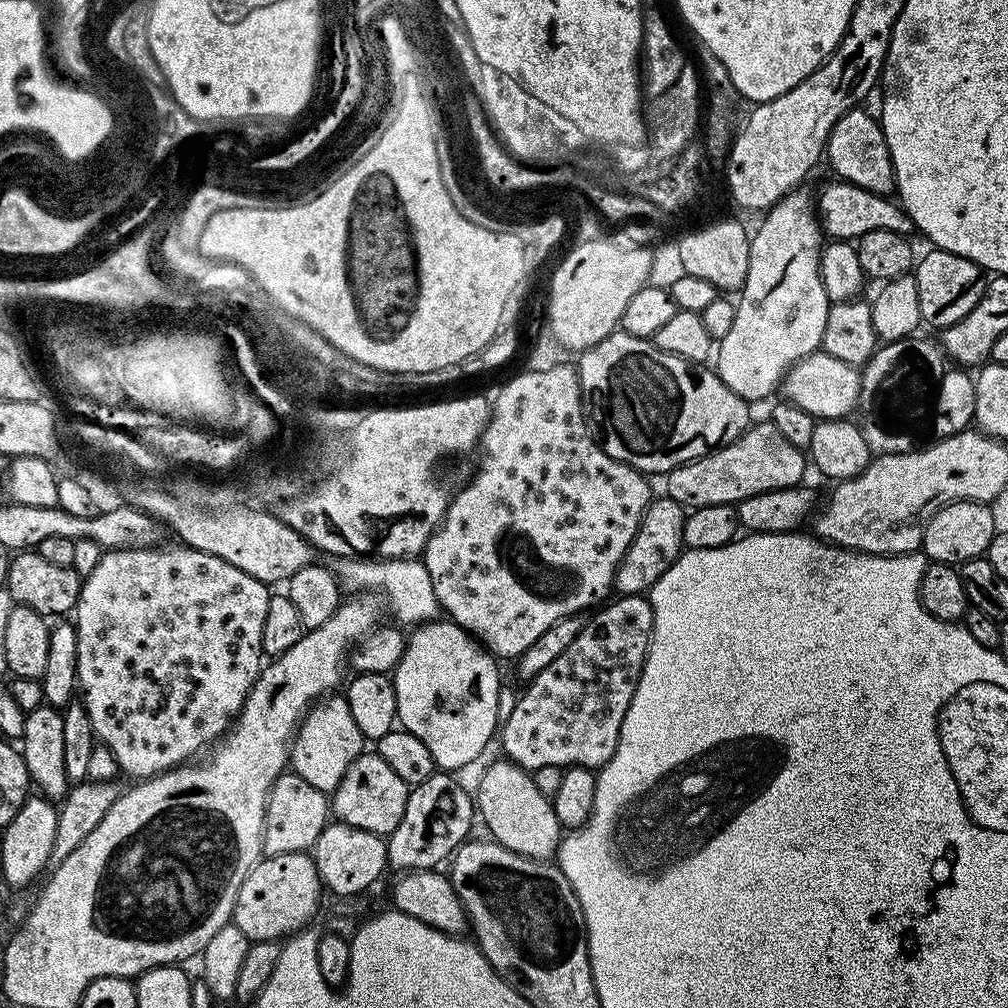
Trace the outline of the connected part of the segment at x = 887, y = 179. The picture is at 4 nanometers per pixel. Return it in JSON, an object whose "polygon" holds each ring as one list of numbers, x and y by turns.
{"polygon":[[862,108,852,109,835,123,825,146,825,157,839,179,878,196,889,197,895,193,895,176,889,147,886,146,879,121,864,111]]}

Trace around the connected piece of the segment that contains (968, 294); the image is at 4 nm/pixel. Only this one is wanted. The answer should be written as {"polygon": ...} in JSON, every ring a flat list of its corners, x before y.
{"polygon":[[933,247,924,257,917,259,914,264,914,275,918,286,918,310,920,319,925,325,943,330,954,326,978,302,986,291,986,273,970,258,962,258,953,252,947,252,941,248]]}

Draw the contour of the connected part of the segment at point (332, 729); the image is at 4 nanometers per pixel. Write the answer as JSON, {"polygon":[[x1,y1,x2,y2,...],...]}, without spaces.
{"polygon":[[332,694,313,704,300,721,290,749,290,768,297,776,310,782,314,790,331,794,338,782,342,782,342,774,350,770,365,748,364,735,362,730,358,730,358,722,354,722,354,714,350,714,347,699,343,695]]}

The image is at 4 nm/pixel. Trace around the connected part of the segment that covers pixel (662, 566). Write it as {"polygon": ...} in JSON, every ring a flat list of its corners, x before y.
{"polygon":[[667,494,657,495,648,503,642,522,622,558,616,571,615,591,620,596,638,596,647,593,652,585,670,570,670,566,685,551,684,547,684,505]]}

